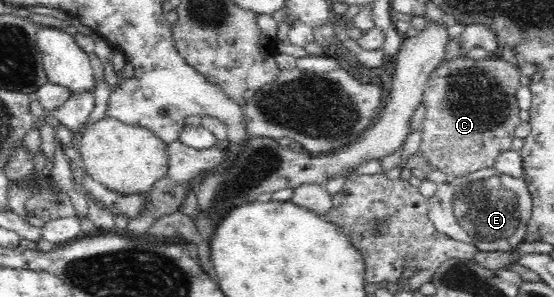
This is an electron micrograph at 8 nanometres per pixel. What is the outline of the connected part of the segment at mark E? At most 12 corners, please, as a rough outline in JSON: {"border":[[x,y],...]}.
{"border":[[494,167],[437,184],[438,232],[484,252],[525,241],[526,183]]}

